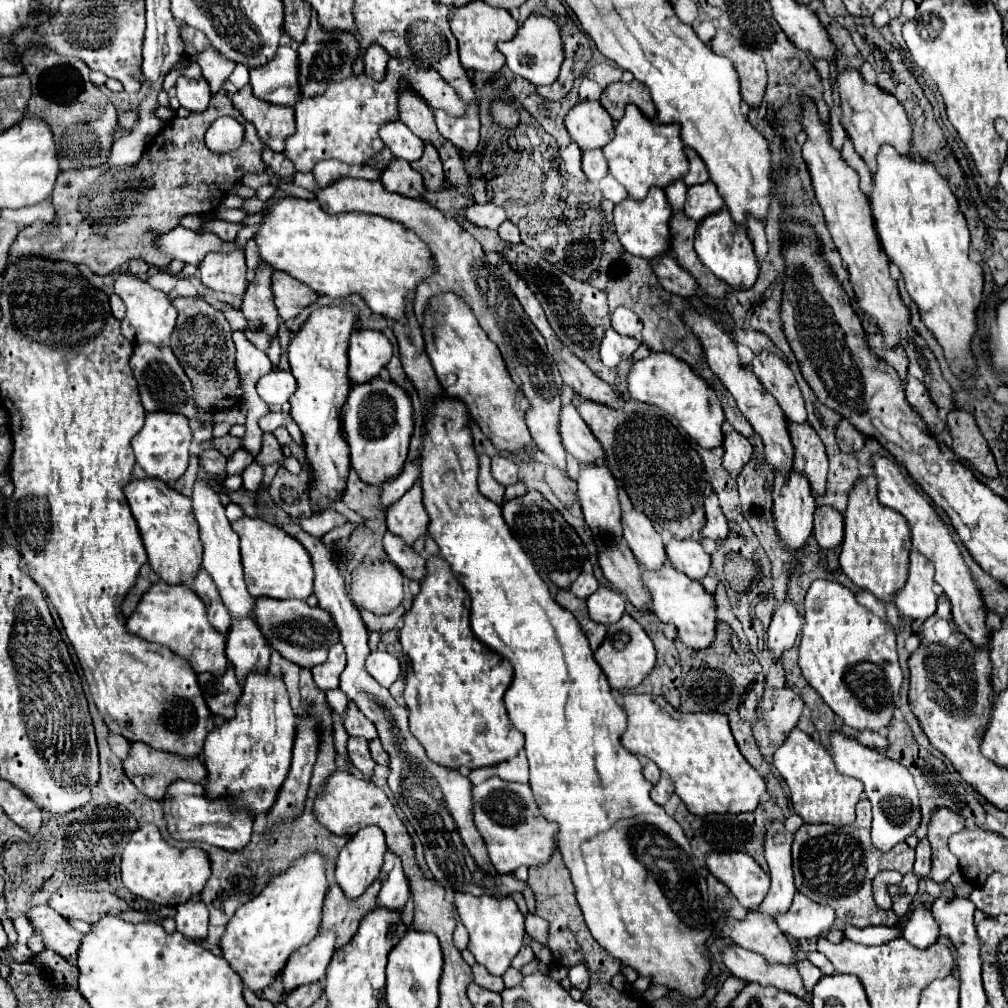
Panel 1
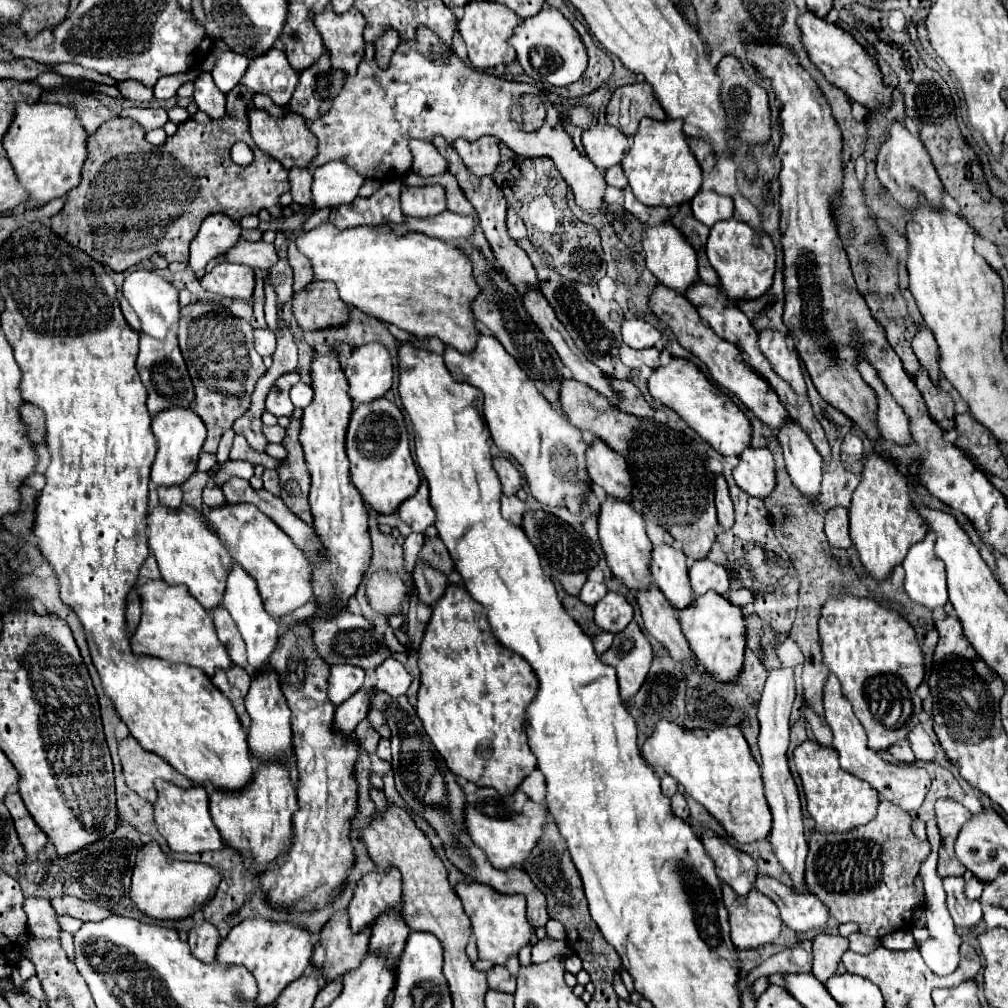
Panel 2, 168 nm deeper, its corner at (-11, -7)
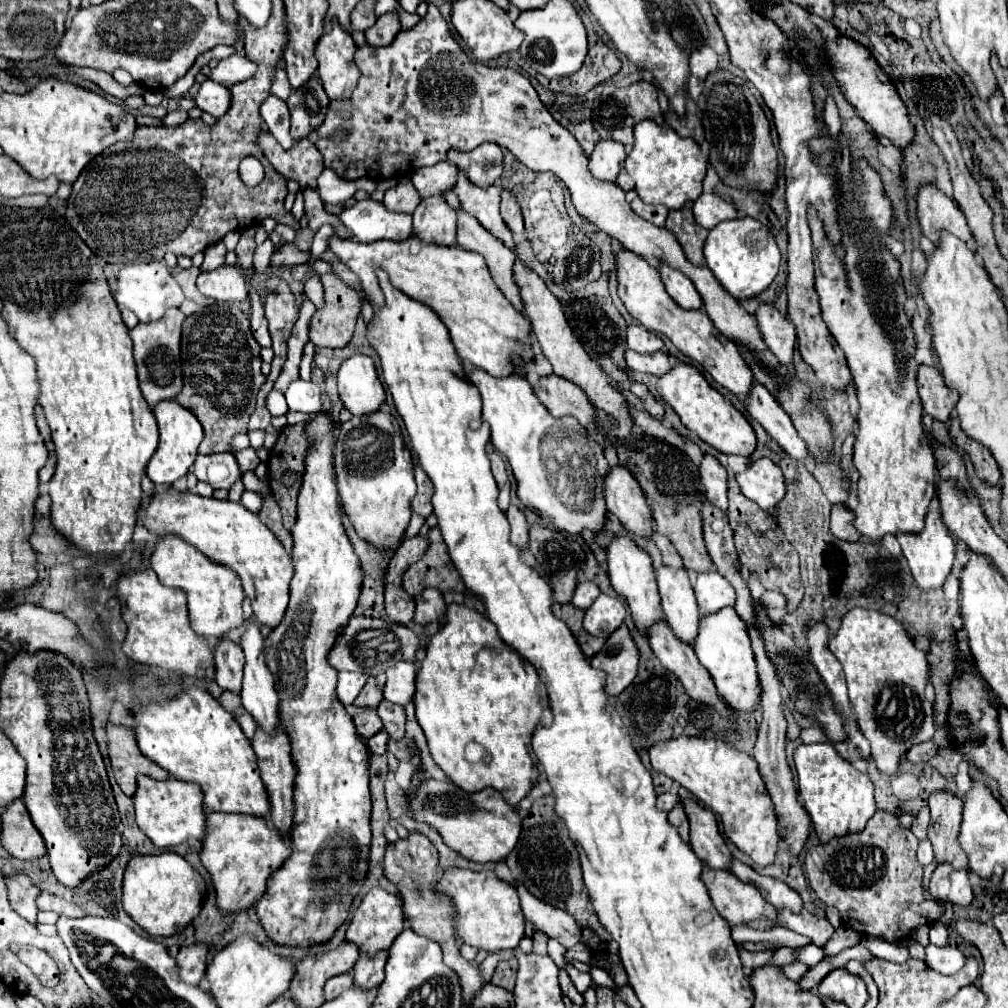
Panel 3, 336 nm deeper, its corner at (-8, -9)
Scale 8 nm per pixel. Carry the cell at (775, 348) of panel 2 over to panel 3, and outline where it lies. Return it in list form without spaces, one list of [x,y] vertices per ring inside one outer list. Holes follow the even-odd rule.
[[[761,303],[757,309],[757,319],[765,343],[769,345],[771,353],[783,363],[793,363],[793,347],[795,347],[795,327],[793,323],[771,303]]]

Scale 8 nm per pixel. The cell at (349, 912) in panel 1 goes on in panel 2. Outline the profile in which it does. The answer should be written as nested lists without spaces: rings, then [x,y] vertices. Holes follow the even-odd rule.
[[[342,909],[332,915],[332,919],[318,933],[312,955],[314,967],[324,967],[326,981],[344,975],[360,965],[362,957],[368,953],[370,927],[360,933],[350,931],[348,911]]]

